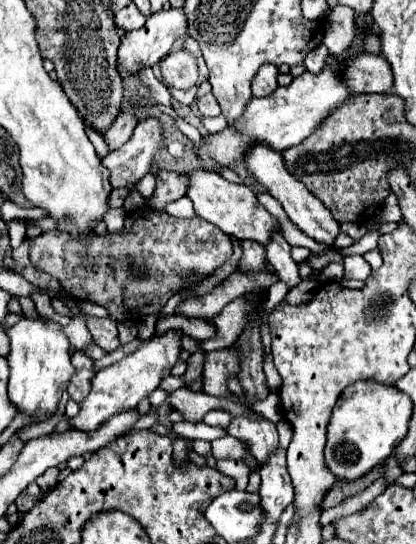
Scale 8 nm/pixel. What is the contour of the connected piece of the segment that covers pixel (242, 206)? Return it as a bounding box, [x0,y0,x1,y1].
[184,168,280,244]

